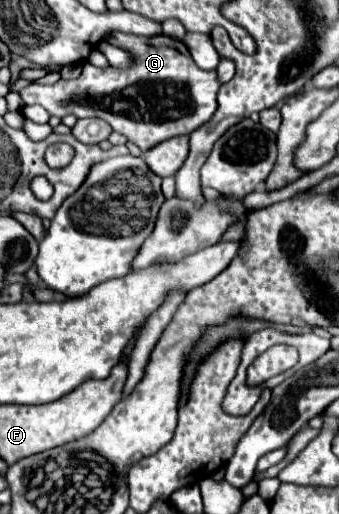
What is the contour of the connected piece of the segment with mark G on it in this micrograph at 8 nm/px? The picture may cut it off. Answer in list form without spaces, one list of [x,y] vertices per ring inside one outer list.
[[[112,32],[106,40],[130,52],[134,64],[130,68],[96,68],[84,64],[78,80],[58,80],[52,86],[30,84],[22,88],[18,94],[24,104],[40,104],[58,118],[68,114],[76,118],[102,118],[116,132],[140,146],[142,152],[162,140],[192,134],[214,116],[218,106],[216,92],[220,88],[216,72],[200,70],[182,40],[164,34],[148,38],[126,32]]]

